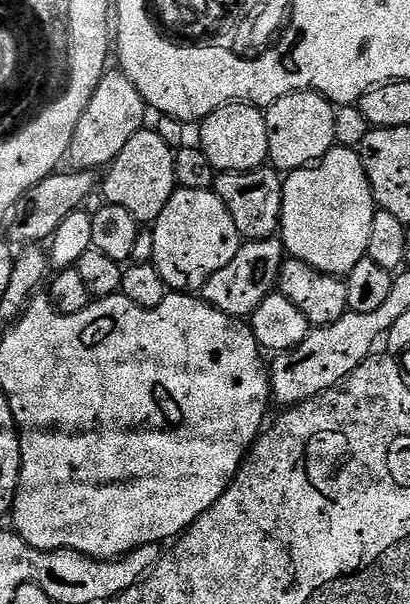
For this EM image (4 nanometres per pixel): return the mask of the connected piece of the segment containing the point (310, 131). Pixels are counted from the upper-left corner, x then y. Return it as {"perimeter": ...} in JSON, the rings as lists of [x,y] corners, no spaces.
{"perimeter":[[[294,91],[274,104],[267,106],[266,139],[268,140],[268,161],[277,171],[306,169],[321,161],[336,145],[334,115],[336,109],[315,91]]]}

